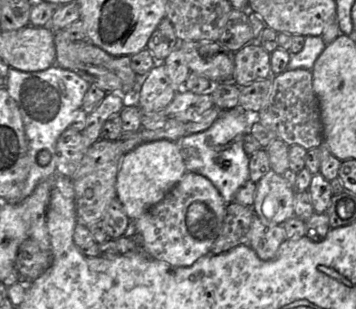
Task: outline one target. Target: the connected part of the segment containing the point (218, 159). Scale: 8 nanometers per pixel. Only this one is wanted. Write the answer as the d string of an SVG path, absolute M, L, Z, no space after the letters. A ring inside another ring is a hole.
M239 106L231 110L222 110L213 125L206 131L190 134L177 141L182 149L194 148L198 157L187 158L185 168L209 179L228 204L234 201L237 190L249 180L249 157L243 148L243 139L250 134L250 127L256 121Z

